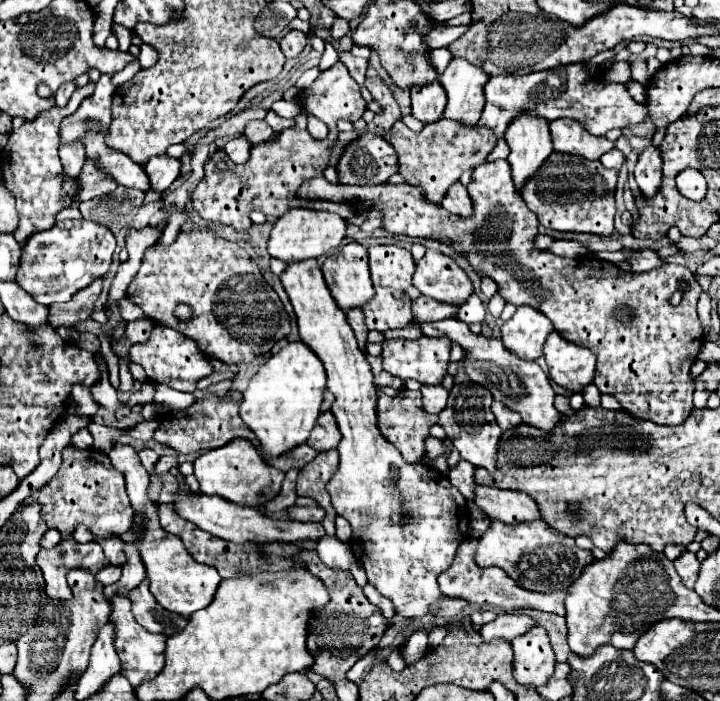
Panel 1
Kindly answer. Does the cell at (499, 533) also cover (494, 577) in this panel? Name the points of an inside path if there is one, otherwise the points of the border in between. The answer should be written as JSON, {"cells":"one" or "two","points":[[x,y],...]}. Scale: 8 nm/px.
{"cells":"two","points":[[478,538],[479,544],[476,546],[475,561],[479,567],[500,567],[517,585],[529,591],[552,593],[553,591],[567,590]]}

